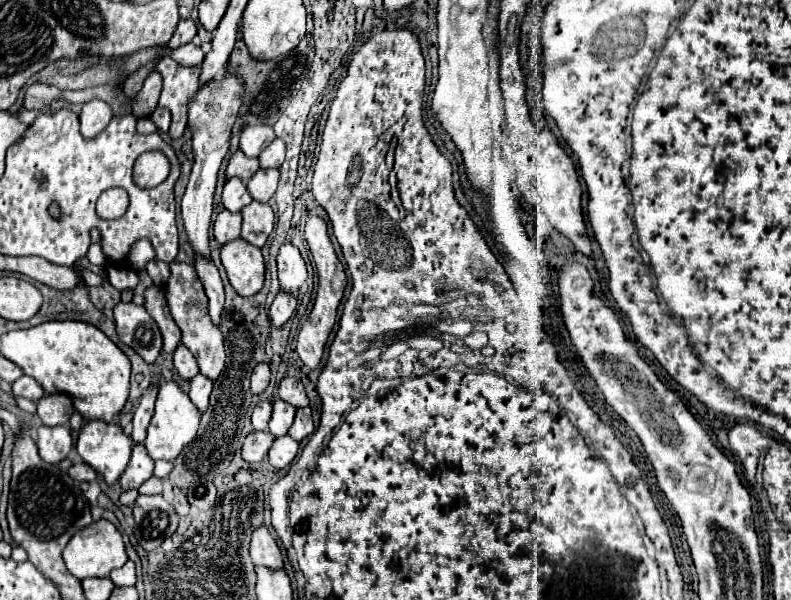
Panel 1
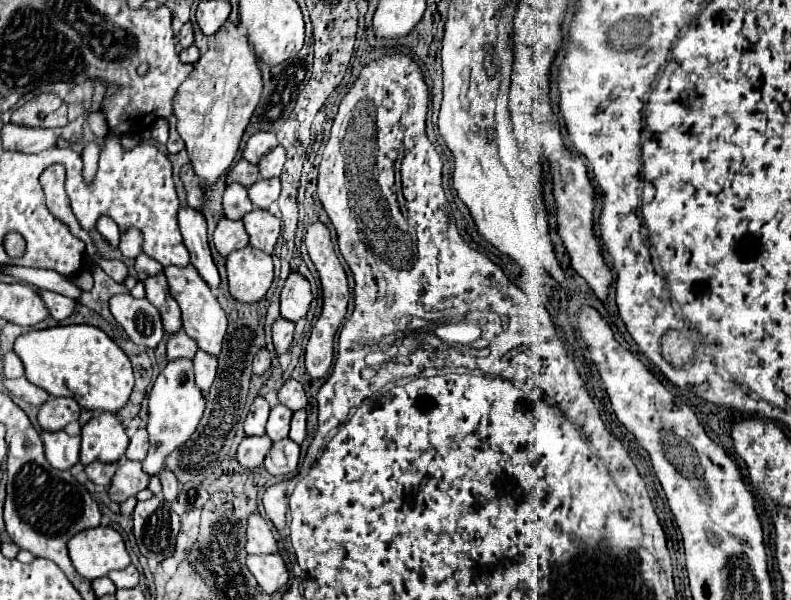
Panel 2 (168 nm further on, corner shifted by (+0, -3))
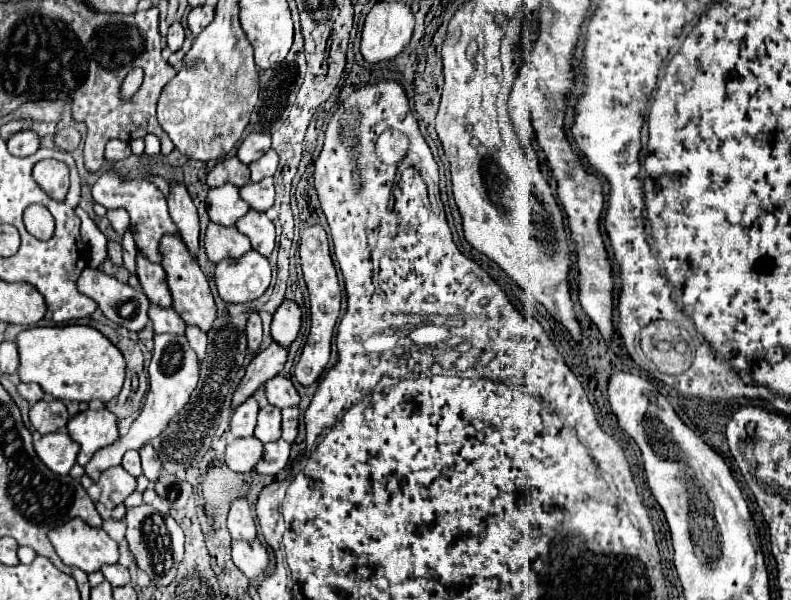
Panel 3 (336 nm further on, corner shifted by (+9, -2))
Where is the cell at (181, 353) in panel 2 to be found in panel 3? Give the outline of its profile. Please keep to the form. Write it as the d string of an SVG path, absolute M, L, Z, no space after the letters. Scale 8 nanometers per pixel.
M150 304L148 318L154 326L154 332L170 332L170 334L184 334L186 324L182 318L178 318L178 312L174 308L160 308Z

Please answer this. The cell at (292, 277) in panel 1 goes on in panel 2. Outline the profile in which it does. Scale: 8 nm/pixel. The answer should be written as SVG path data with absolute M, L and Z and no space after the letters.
M291 271L281 289L281 317L295 323L305 319L311 299L313 295L309 281L299 271Z

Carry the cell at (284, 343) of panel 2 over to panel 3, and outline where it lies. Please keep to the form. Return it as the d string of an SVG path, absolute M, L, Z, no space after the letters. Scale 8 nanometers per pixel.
M272 342L266 350L262 350L260 354L256 354L250 360L250 364L246 366L246 374L240 380L238 388L234 390L232 410L236 410L242 402L246 402L246 398L250 398L270 378L278 376L280 370L284 368L286 356L288 356L288 352L282 346L278 346L276 342Z

